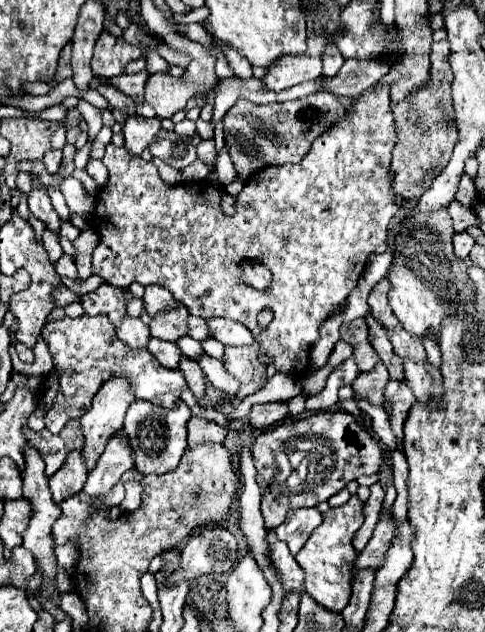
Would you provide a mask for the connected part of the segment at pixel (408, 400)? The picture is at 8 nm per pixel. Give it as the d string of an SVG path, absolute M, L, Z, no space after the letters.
M390 381L386 385L386 393L384 393L384 403L390 403L390 427L396 435L396 451L402 451L402 427L406 421L406 415L410 413L410 407L416 403L414 395L410 393L410 387L406 383L396 383Z

